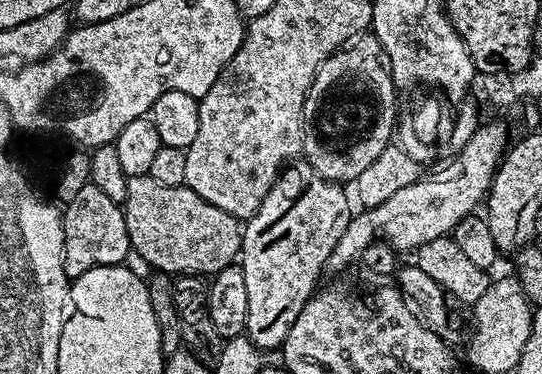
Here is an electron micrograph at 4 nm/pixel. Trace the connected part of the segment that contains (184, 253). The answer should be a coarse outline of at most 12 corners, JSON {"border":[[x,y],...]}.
{"border":[[128,177],[131,250],[202,277],[239,260],[243,222],[186,184]]}

